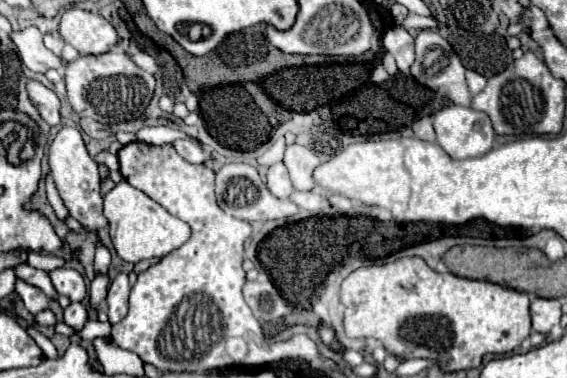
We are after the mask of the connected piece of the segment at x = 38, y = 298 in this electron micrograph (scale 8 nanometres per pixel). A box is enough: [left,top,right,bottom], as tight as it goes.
[16,279,50,315]

